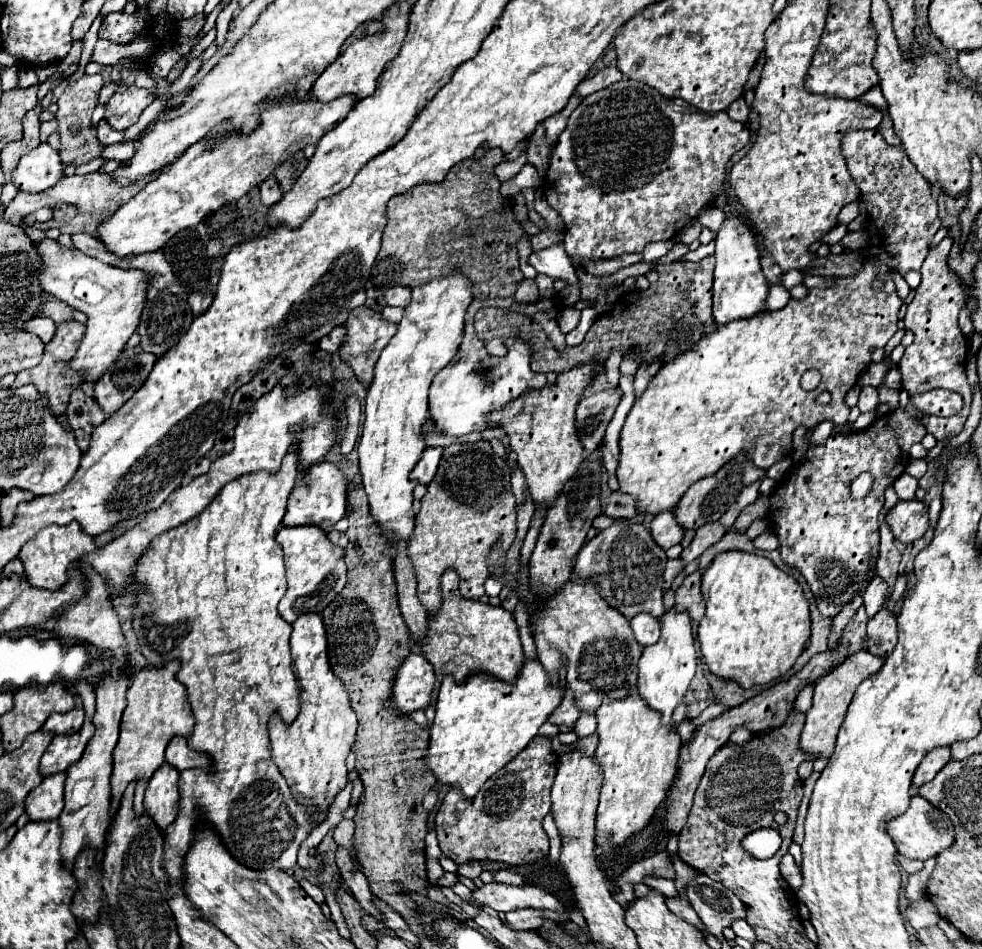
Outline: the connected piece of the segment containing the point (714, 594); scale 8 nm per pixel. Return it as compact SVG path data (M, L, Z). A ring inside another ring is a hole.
M723 552L703 572L701 590L707 602L707 610L699 622L697 638L701 642L701 654L715 676L735 680L741 688L747 690L755 684L773 682L793 668L811 636L809 602L793 576L779 570L769 558L749 552Z

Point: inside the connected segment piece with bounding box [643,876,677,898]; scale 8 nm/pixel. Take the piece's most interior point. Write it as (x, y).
(666, 886)

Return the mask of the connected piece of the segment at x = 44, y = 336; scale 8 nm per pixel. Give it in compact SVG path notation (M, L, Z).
M31 318L27 324L23 324L23 330L39 336L41 342L47 344L55 334L55 322L51 318Z

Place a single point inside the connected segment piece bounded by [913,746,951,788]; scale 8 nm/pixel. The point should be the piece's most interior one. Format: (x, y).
(936, 759)

